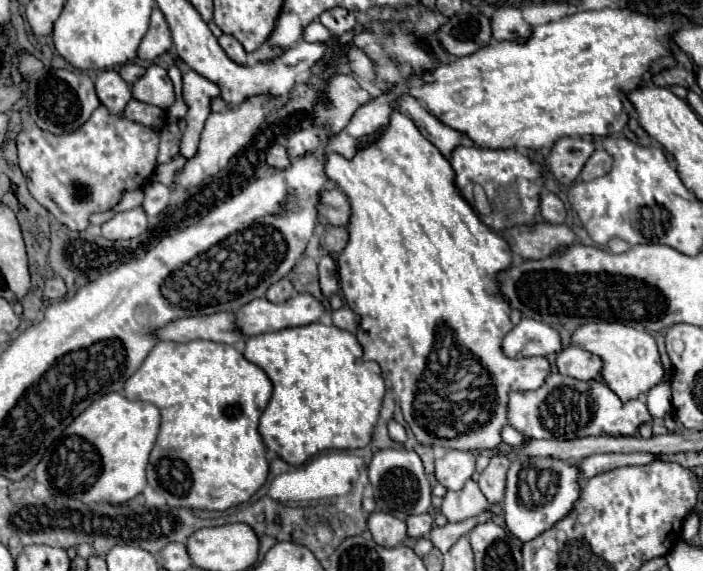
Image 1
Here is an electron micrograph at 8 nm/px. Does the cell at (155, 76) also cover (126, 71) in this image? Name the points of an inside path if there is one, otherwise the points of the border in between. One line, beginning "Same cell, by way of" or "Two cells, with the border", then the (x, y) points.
Two cells, with the border (131, 85), (135, 84), (146, 73), (146, 69)

